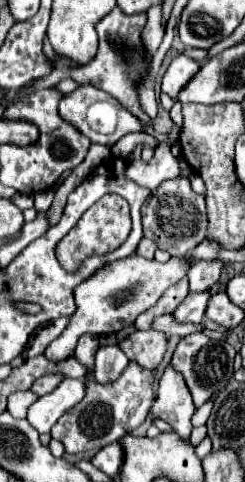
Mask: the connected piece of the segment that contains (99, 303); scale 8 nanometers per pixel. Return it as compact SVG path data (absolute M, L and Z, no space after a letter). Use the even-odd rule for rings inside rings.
M139 254L127 256L123 260L105 264L99 268L99 272L91 274L91 278L83 280L83 284L75 286L75 304L77 310L69 318L67 328L63 334L49 344L45 350L47 360L65 360L67 356L73 356L73 350L77 346L79 336L93 334L93 336L105 336L105 334L117 334L121 328L135 322L135 318L145 312L147 308L155 306L155 302L161 298L161 294L179 282L189 270L189 264L185 258L171 258L165 264L159 264L157 260L145 260Z

